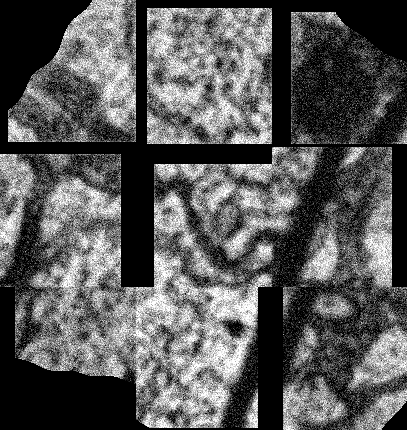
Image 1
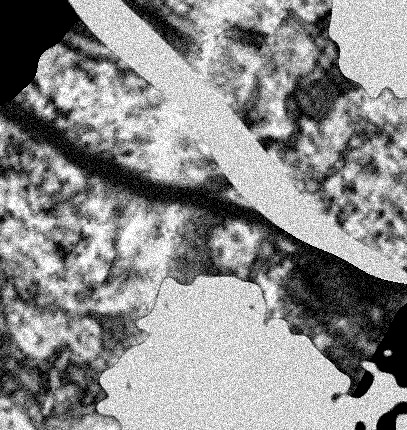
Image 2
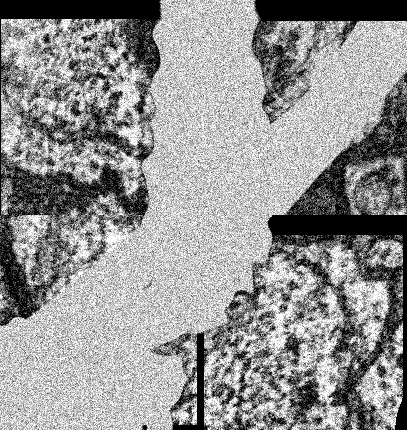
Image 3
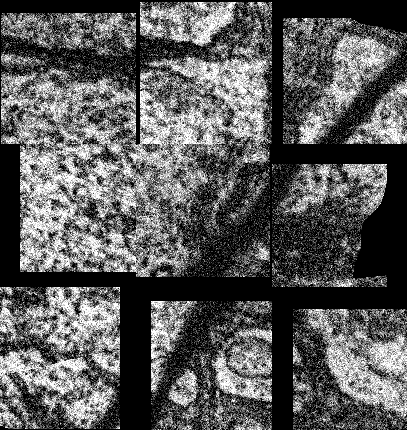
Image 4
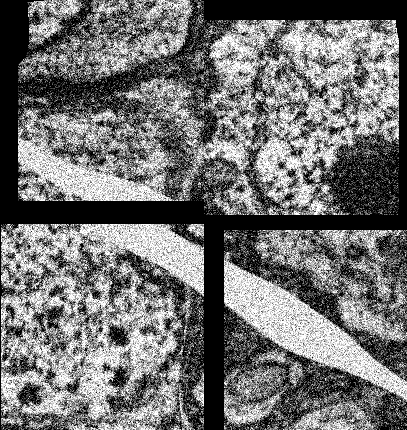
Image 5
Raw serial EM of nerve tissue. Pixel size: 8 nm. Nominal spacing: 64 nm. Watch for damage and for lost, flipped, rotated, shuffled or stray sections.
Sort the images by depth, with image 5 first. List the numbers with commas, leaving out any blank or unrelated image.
5, 1, 2, 3, 4

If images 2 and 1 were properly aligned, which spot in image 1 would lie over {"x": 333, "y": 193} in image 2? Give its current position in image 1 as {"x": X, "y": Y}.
{"x": 214, "y": 115}

